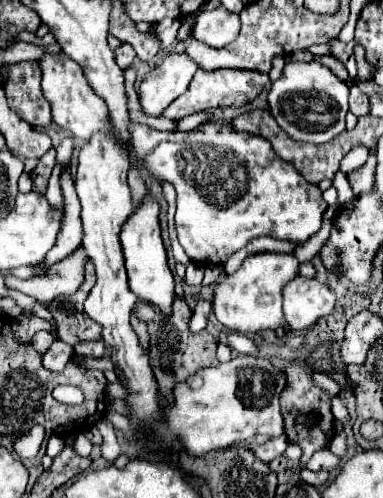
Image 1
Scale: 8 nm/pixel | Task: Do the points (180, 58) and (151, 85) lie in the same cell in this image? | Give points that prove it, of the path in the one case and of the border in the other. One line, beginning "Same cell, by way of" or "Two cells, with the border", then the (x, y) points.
Same cell, by way of (168, 75)

